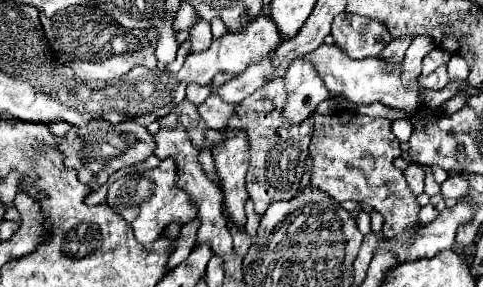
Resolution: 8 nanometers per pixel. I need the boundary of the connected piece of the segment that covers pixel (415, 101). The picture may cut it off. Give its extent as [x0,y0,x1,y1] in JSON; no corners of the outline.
[305,44,423,114]

